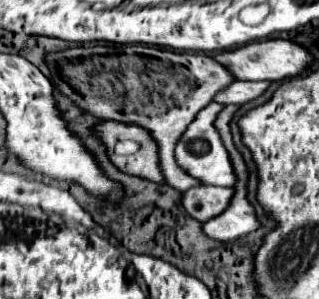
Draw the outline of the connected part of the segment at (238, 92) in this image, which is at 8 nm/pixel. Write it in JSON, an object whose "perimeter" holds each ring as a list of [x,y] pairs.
{"perimeter":[[[235,80],[231,86],[227,86],[225,90],[221,90],[215,96],[215,102],[221,104],[245,104],[251,102],[255,98],[259,98],[267,88],[269,88],[269,80],[261,80],[261,82],[251,82],[251,80]]]}

